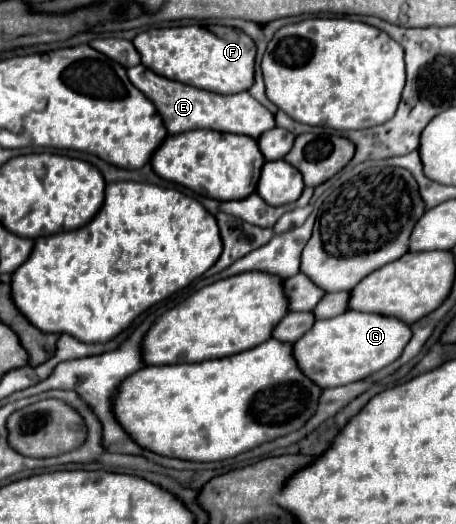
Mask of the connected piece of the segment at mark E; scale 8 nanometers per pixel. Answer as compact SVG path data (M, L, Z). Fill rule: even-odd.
M142 64L130 68L128 78L156 106L156 112L162 116L162 122L168 134L178 134L178 132L196 130L196 128L210 128L218 132L232 132L232 134L258 138L262 132L276 126L272 112L268 112L260 102L256 102L248 92L222 96L208 90L198 90L194 86L174 82L164 76L156 76L152 70L144 68Z

